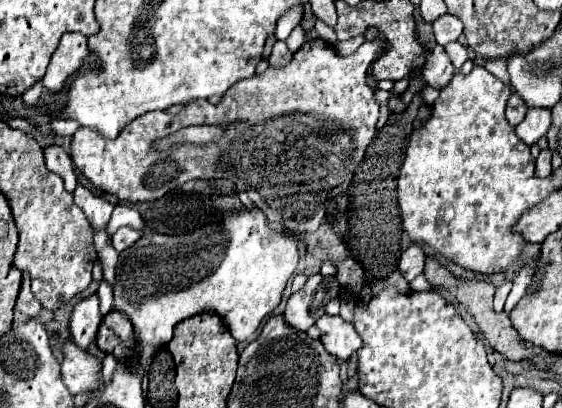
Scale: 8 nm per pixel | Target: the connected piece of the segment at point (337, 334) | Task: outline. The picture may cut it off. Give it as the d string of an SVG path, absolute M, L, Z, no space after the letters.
M324 314L316 322L316 328L320 330L320 342L336 358L348 360L362 346L362 338L354 330L354 326L340 316Z

